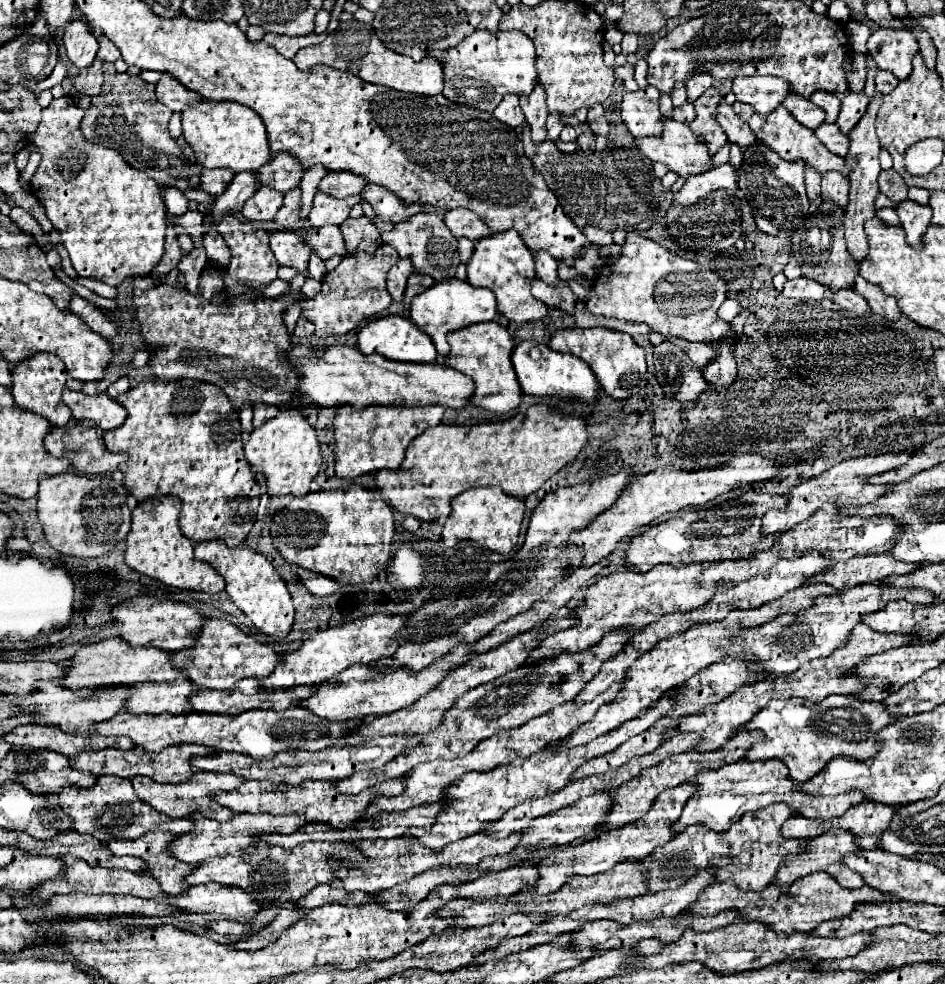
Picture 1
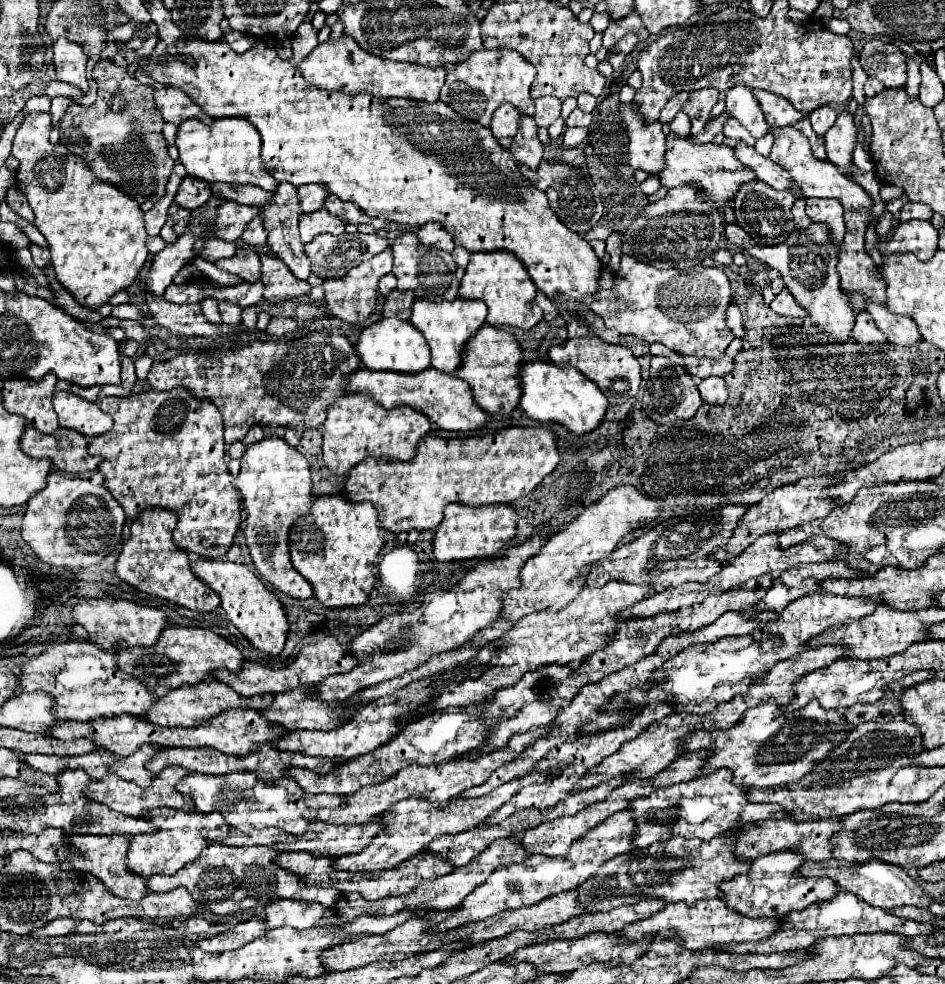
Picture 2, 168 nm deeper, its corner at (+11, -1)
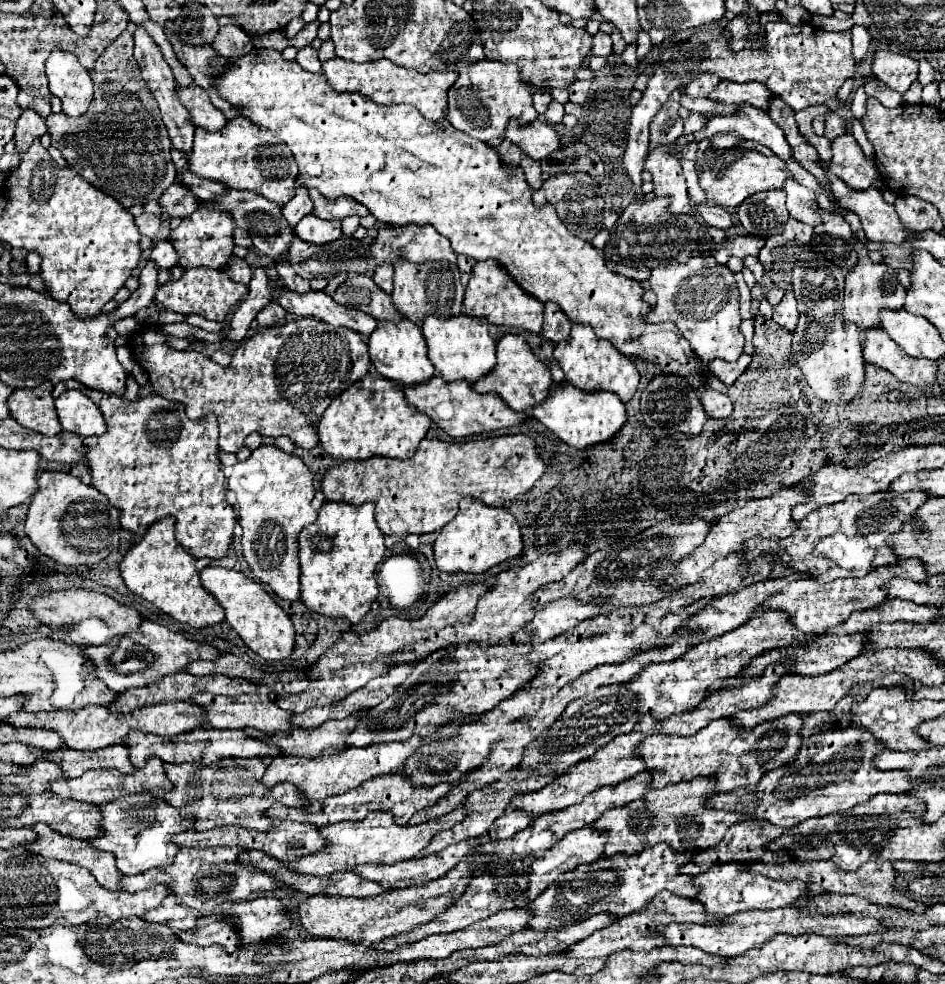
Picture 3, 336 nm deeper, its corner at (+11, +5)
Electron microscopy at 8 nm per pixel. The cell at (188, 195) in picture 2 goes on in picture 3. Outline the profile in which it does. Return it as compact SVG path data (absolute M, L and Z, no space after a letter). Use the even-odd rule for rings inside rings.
M173 183L173 187L169 187L157 203L163 207L163 213L167 217L181 217L181 219L189 217L199 207L191 191L185 187L179 187L179 183Z

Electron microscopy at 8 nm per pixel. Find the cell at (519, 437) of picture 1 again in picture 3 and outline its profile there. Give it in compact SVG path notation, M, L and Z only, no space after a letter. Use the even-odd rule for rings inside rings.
M503 435L467 443L445 443L439 439L423 439L417 447L417 453L411 459L373 457L369 461L343 461L335 463L325 471L321 491L325 501L345 501L351 505L375 503L375 515L379 529L385 535L411 535L411 533L433 533L441 531L455 515L459 501L463 497L473 497L479 503L489 507L505 507L509 501L517 499L529 491L535 483L535 477L545 473L545 463L537 455L533 439L527 435Z

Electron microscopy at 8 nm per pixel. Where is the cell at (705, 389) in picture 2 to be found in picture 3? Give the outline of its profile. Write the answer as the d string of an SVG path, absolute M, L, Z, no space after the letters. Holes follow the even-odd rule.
M703 389L701 391L701 403L703 403L703 409L709 417L713 419L727 419L731 417L731 411L733 411L733 405L731 405L731 399L723 393L717 393L713 389Z

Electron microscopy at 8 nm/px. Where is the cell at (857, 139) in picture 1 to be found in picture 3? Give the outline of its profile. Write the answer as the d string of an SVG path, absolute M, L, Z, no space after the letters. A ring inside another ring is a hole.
M855 243L855 251L859 255L859 263L853 271L847 273L845 279L845 303L843 303L843 319L845 323L853 323L863 331L881 327L879 311L895 311L905 309L905 287L897 279L897 271L891 271L885 263L873 263L867 255L867 249L861 243Z

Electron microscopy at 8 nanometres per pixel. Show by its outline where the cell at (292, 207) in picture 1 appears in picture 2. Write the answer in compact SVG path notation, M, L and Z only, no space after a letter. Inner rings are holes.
M259 215L247 225L247 229L243 231L241 239L243 239L247 245L261 245L261 243L267 241L265 229L263 229L263 219L259 219Z

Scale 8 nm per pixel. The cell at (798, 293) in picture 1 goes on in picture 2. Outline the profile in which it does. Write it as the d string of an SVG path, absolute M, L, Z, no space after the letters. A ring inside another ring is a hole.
M783 289L779 295L775 295L771 309L779 315L791 315L791 317L805 317L807 311L795 301L795 297L789 293L789 289Z

